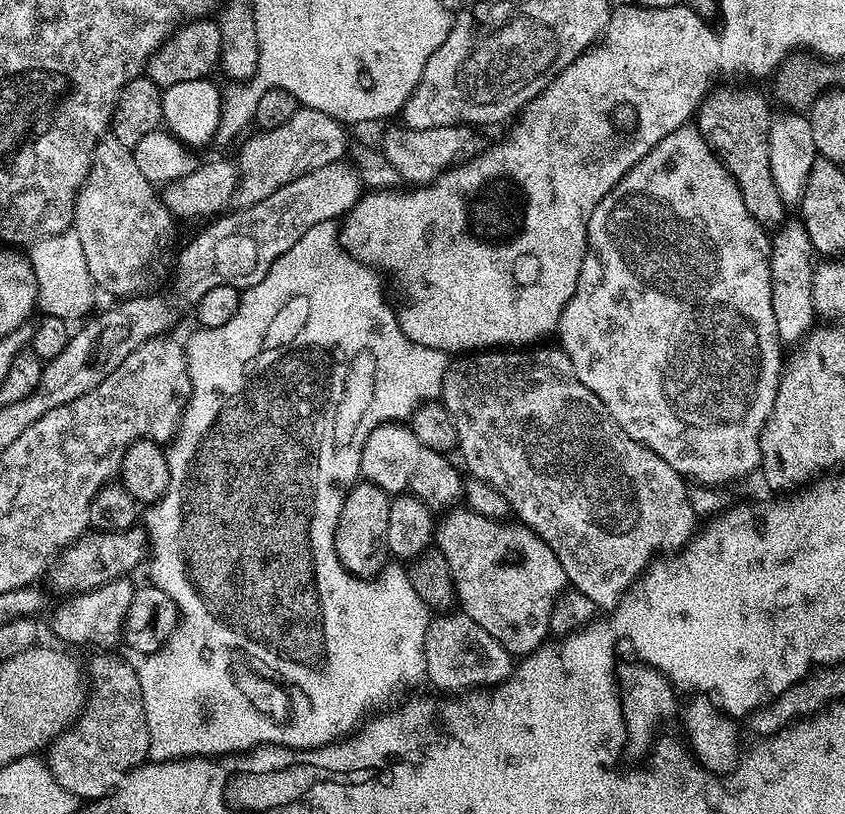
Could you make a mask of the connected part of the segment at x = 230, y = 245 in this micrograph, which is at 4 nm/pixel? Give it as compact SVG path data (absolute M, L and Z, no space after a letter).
M337 162L330 166L322 166L313 172L298 177L294 182L282 186L270 198L251 206L241 207L239 210L231 211L229 214L221 215L215 219L205 232L200 233L188 246L180 252L180 274L176 278L176 292L180 300L188 306L194 306L209 290L215 290L218 286L234 286L238 289L258 286L262 278L310 230L310 226L318 226L327 220L336 222L348 215L348 211L356 205L362 195L360 176L348 162Z

